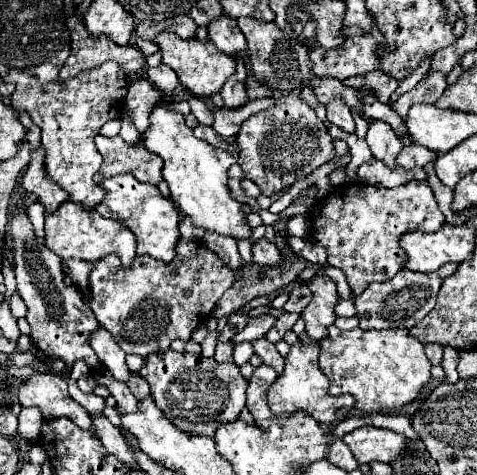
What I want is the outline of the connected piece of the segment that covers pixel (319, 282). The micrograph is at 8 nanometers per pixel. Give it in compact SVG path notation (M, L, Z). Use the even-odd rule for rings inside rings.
M317 273L313 279L307 283L311 287L313 299L311 303L303 309L301 317L305 319L307 335L311 339L325 339L327 337L327 327L337 319L335 315L335 303L337 303L337 283L329 279L323 273Z

